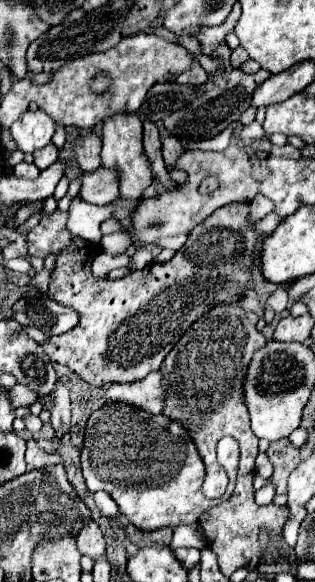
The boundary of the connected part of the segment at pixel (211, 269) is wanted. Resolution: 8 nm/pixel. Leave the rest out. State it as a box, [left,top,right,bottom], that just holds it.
[28,204,258,388]

